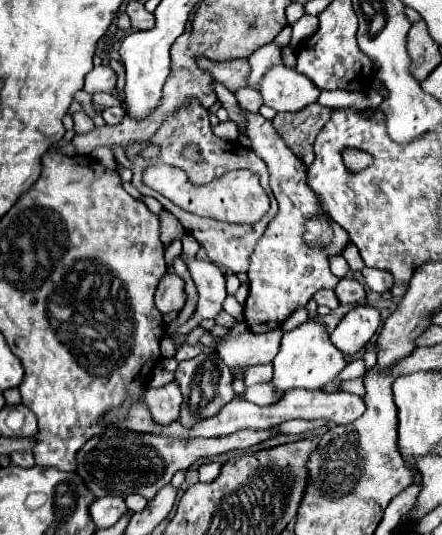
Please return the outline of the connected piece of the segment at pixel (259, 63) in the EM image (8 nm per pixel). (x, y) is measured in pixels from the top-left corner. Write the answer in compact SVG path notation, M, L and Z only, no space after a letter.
M268 43L268 45L260 47L254 55L248 57L250 67L252 67L250 77L248 77L248 85L250 85L250 87L256 87L256 83L260 83L260 75L264 75L264 71L266 71L268 67L272 67L272 65L276 65L276 63L282 61L282 59L280 59L280 51L282 51L282 49L280 49L276 43Z

